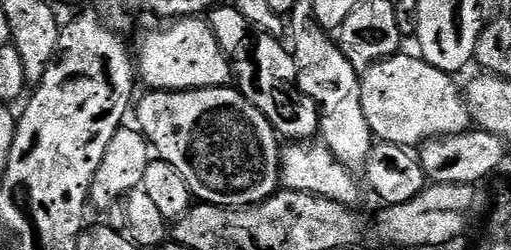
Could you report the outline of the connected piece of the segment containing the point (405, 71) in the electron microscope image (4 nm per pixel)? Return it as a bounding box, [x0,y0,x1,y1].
[361,53,473,149]

